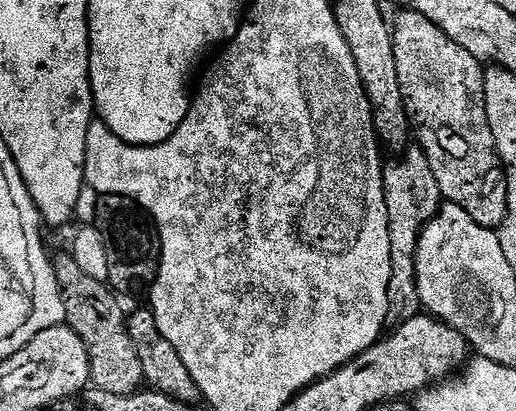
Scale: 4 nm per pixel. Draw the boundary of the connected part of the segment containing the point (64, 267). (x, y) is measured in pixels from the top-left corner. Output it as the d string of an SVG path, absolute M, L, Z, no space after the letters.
M70 253L55 255L55 276L65 301L66 326L71 327L87 346L91 362L91 383L105 389L105 393L131 395L144 386L141 357L133 349L133 337L127 328L128 312L123 311L120 296L112 291L107 283L93 281L73 261Z

